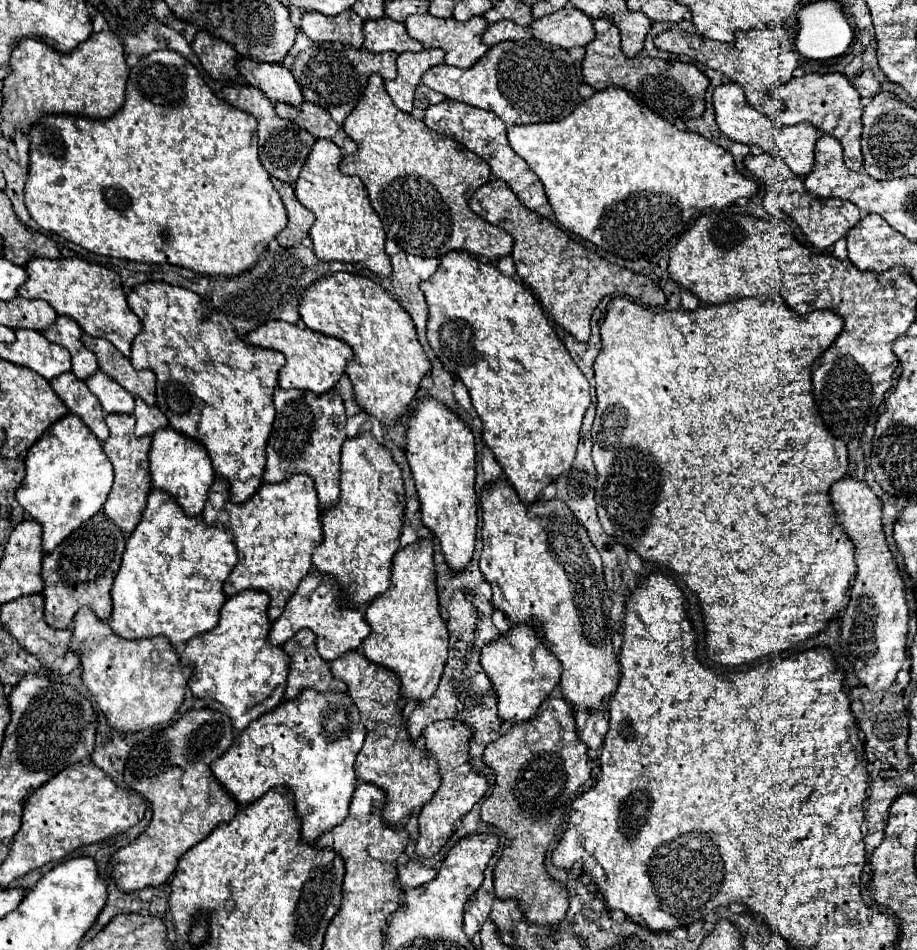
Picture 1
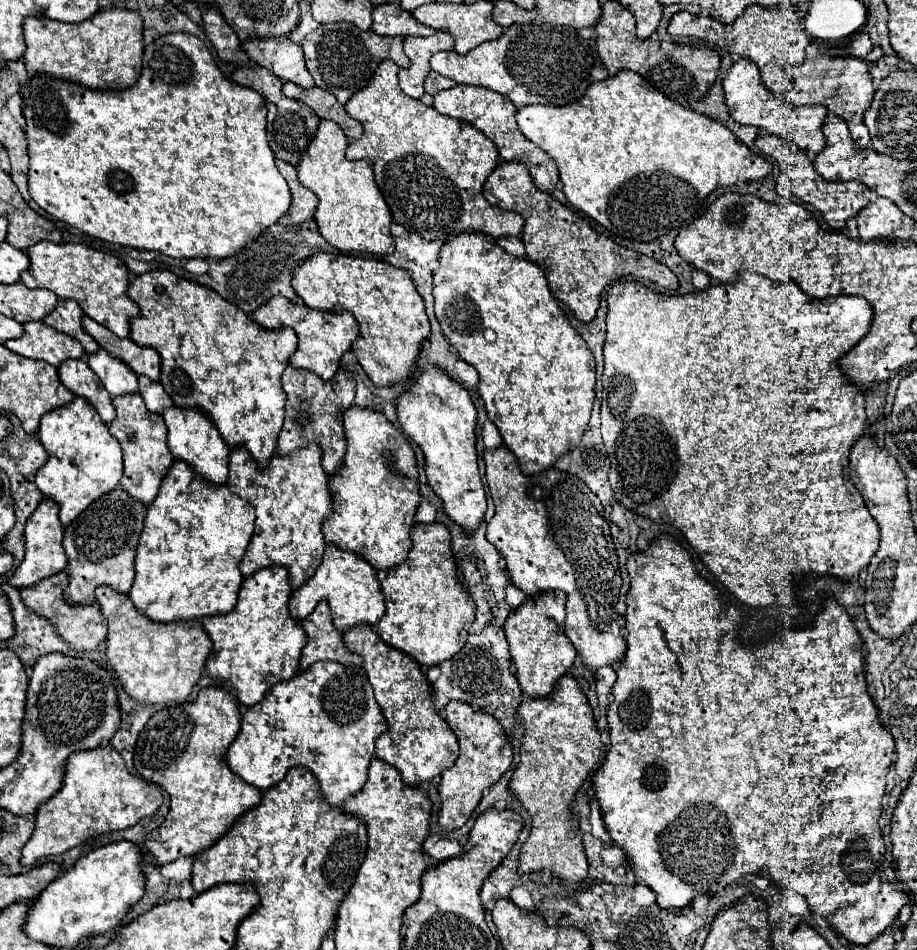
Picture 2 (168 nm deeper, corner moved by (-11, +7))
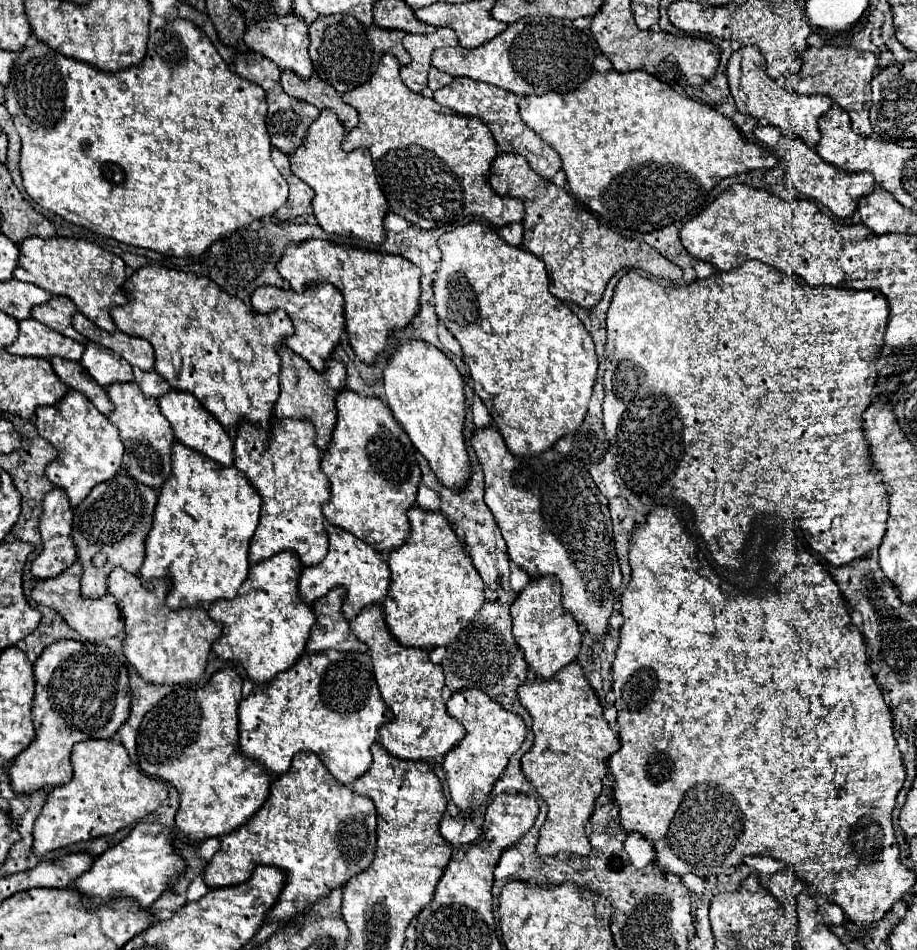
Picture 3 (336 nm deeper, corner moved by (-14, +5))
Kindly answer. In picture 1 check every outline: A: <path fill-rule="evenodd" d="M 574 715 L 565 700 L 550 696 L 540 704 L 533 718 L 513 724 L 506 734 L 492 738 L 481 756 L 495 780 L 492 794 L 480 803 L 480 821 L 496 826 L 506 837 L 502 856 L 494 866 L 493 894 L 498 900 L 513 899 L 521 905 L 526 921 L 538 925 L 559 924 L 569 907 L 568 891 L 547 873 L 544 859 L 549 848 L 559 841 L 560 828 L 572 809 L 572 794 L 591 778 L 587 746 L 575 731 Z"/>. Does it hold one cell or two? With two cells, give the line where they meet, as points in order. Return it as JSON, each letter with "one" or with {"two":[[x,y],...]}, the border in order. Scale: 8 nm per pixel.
{"A":"one"}

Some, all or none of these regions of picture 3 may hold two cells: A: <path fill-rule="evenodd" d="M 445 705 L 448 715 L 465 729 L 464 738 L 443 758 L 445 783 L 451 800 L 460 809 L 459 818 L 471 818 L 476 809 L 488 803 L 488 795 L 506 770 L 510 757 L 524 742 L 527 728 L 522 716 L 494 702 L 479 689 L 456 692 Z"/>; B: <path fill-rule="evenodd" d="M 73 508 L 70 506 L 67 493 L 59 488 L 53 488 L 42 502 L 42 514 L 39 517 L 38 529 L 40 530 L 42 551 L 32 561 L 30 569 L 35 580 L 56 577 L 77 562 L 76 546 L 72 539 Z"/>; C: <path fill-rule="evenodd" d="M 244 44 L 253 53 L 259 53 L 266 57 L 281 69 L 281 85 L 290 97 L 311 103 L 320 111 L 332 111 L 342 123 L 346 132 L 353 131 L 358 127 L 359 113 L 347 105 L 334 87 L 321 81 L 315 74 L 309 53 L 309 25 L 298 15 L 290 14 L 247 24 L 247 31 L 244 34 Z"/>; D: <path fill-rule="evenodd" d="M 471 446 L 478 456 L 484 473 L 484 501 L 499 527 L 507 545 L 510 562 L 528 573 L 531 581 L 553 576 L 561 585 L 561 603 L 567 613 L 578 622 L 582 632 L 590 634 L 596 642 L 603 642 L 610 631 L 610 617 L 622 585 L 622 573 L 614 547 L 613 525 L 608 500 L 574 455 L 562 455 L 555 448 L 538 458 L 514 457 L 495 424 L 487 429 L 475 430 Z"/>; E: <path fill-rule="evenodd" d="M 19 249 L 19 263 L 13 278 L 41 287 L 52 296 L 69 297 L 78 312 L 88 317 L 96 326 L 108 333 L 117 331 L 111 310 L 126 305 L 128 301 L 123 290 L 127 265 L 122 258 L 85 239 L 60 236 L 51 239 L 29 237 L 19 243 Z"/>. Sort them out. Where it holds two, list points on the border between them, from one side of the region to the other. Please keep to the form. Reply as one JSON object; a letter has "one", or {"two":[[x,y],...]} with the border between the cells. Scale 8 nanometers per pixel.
{"A":"one","B":"one","C":{"two":[[283,72],[293,72],[302,79],[307,79],[314,74]]},"D":"one","E":"one"}

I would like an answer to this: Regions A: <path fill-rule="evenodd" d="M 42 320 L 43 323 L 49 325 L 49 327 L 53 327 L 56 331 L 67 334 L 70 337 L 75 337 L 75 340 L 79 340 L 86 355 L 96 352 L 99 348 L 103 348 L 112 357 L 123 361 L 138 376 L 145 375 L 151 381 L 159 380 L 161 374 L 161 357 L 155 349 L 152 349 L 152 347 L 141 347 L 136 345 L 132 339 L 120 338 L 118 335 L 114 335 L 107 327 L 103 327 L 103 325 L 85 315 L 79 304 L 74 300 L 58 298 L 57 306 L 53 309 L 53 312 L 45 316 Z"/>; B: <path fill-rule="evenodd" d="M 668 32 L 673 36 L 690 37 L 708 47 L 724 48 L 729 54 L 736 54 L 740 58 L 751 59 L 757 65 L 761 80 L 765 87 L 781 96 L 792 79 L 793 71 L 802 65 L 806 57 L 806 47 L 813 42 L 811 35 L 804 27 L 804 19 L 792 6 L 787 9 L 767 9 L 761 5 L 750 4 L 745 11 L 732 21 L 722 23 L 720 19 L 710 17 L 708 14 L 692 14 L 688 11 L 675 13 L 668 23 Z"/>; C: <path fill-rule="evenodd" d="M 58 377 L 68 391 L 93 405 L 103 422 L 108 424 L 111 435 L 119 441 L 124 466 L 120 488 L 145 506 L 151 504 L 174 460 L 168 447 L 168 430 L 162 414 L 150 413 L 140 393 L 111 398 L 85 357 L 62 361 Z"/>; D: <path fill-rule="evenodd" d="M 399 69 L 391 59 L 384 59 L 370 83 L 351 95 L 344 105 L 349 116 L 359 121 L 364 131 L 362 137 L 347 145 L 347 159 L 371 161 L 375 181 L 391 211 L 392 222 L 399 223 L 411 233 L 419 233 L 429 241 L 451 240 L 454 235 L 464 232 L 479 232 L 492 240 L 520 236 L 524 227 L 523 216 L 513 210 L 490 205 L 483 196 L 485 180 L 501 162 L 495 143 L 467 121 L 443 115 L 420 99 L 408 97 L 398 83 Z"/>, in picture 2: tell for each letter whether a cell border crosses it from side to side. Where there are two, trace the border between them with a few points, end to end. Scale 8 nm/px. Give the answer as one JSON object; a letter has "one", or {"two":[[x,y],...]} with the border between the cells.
{"A":{"two":[[83,313],[80,318],[80,325],[100,347]]},"B":"one","C":{"two":[[112,398],[111,403],[114,406],[115,416],[107,423]]},"D":"one"}

